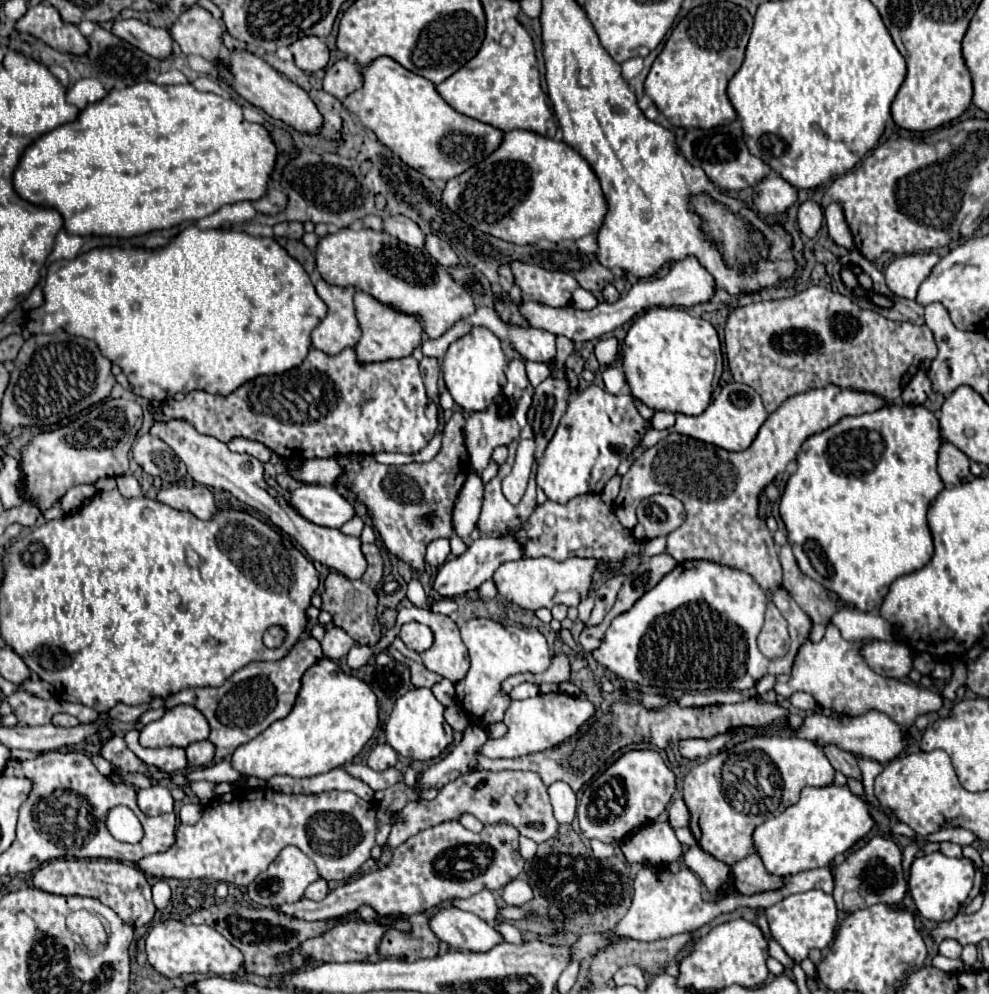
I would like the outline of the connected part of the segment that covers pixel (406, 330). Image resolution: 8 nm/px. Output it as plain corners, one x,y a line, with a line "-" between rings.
357,291
355,293
355,311
357,311
357,319
359,319
359,327
361,327
361,339
357,341
357,345
353,347
357,353
357,363
381,363
381,361
389,361
389,359
401,359
413,353
413,349
417,345
421,345
421,323
417,317
411,315
403,315
383,303
379,303
377,299
373,299
371,295

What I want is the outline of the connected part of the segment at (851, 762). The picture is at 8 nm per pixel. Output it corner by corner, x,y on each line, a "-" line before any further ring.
815,743
815,745
827,755
829,763
831,763
837,771
841,771
841,773
847,775
847,777
857,777
857,779
861,779
861,771
859,771
859,767
857,767
857,757
855,757
853,753
843,751
843,749
835,747
835,745
823,745
823,743

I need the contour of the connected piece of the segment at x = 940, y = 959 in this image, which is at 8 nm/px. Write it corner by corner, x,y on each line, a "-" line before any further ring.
937,954
933,958
932,965
947,973
953,973
956,971
957,973
961,973
964,971
963,962
961,959
949,959
940,954

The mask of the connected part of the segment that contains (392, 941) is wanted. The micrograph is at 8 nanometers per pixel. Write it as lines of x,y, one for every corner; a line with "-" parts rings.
419,913
409,917
413,923
411,935
389,929
381,943
381,957
399,957
405,961
419,961
439,955
439,939
429,927
429,917

